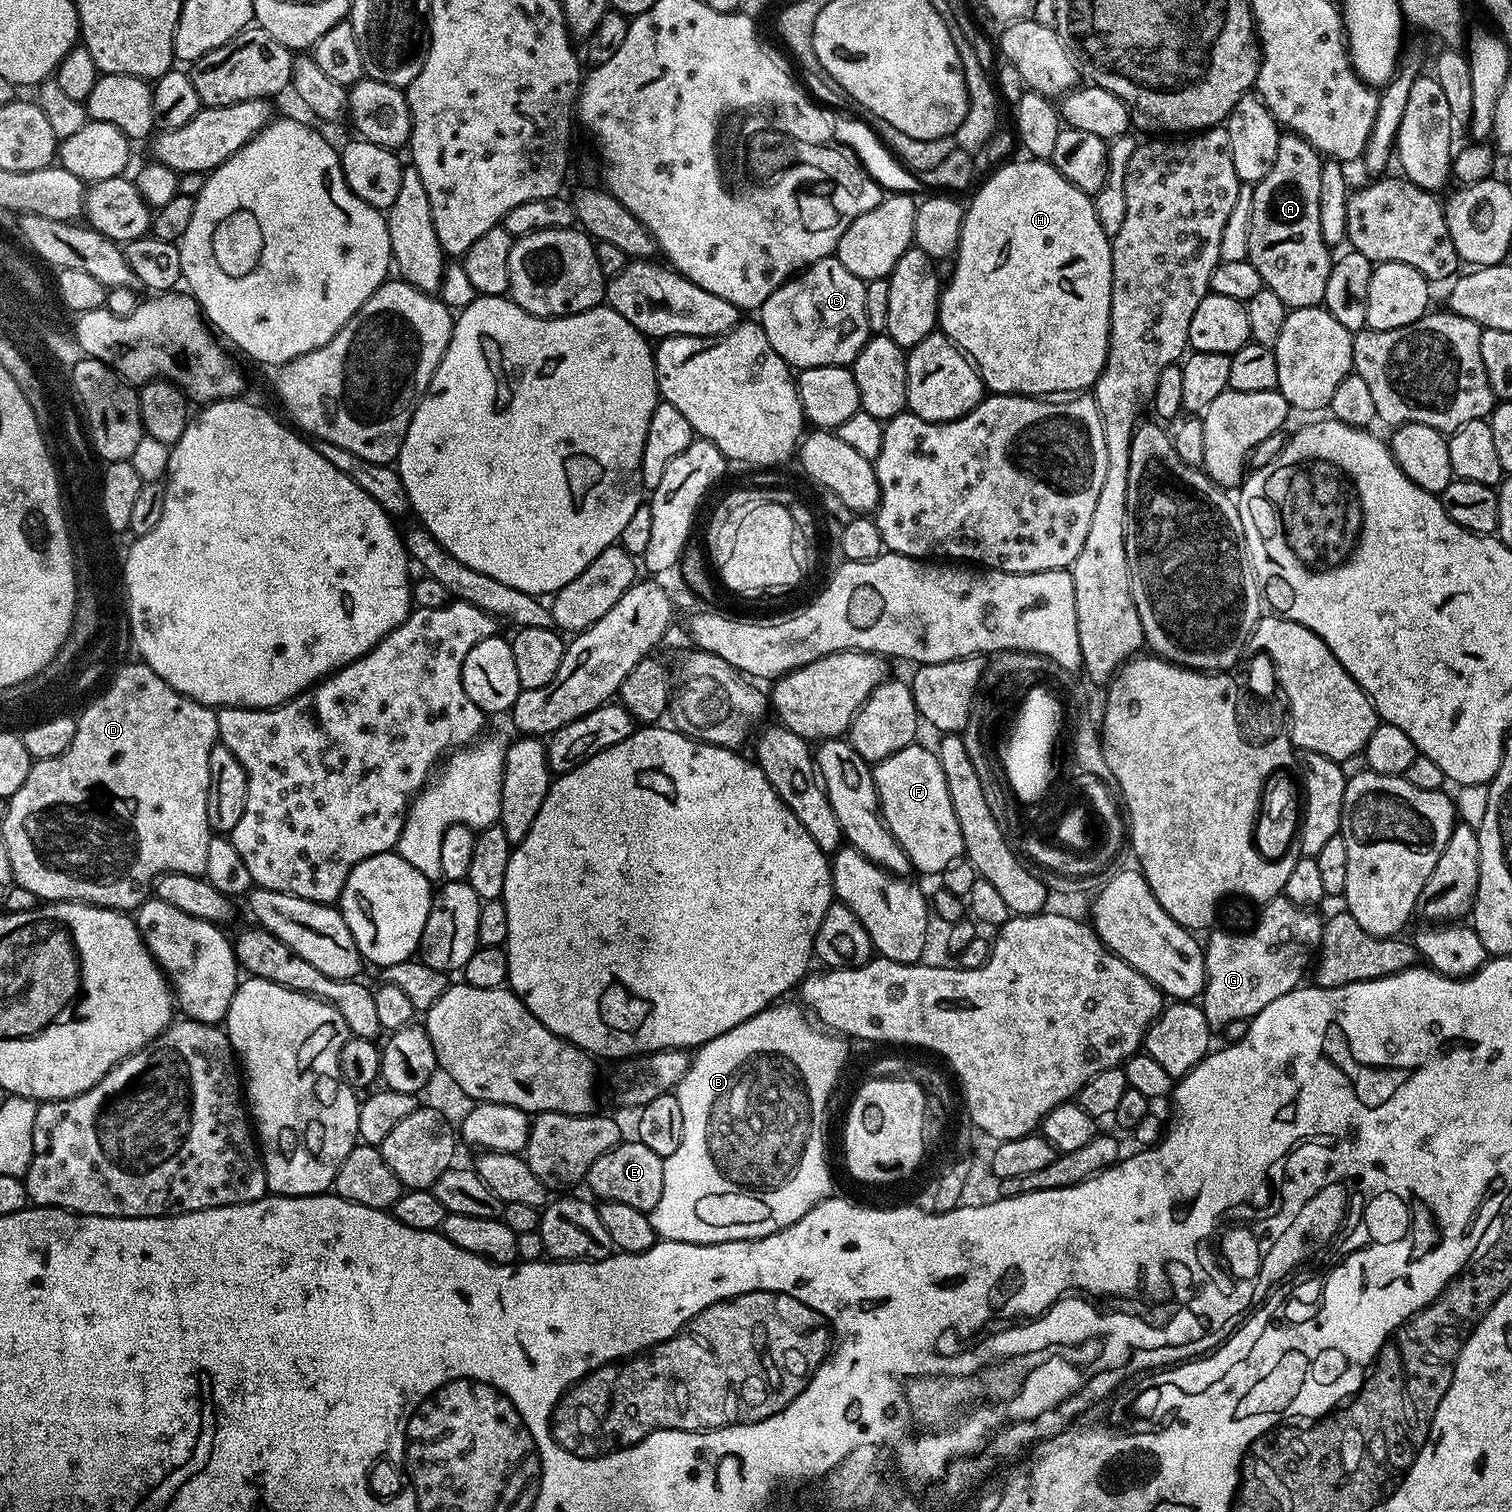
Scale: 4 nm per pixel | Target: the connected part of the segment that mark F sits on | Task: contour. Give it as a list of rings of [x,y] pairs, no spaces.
[[[913,742],[904,749],[890,753],[884,760],[877,761],[872,768],[872,777],[876,783],[884,824],[892,831],[902,850],[906,850],[908,861],[917,873],[942,873],[964,856],[962,830],[958,827],[958,818],[954,818],[954,806],[950,806],[950,792],[946,790],[946,776],[942,774],[940,759],[936,757],[935,751]]]

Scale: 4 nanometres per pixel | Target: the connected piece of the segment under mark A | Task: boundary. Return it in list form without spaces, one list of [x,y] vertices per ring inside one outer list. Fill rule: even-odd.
[[[1281,135],[1274,166],[1252,188],[1248,231],[1248,260],[1258,270],[1265,288],[1274,290],[1289,310],[1323,305],[1326,278],[1334,259],[1318,223],[1318,189],[1322,157],[1301,136]]]

